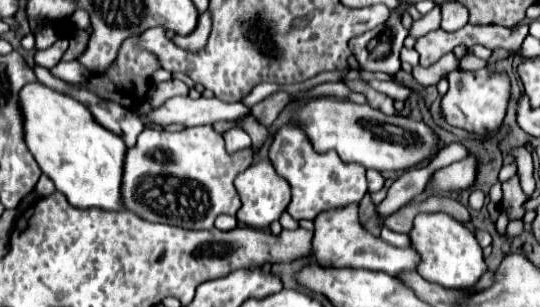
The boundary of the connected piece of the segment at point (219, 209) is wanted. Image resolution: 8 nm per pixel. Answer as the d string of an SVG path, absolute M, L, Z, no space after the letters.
M195 126L179 132L145 128L125 156L125 206L145 220L189 230L209 230L217 216L237 214L241 204L233 180L251 166L251 156L251 150L229 156L223 136L211 126Z

